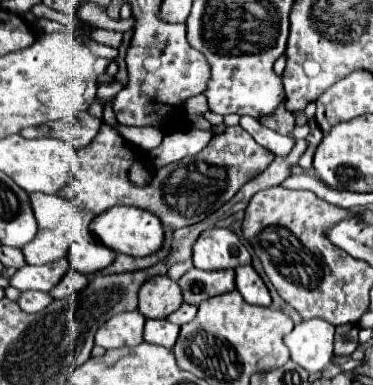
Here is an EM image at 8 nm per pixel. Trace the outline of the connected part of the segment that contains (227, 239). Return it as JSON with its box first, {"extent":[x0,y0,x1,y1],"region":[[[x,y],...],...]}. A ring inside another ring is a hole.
{"extent":[194,228,250,270],"region":[[[212,228],[194,244],[194,266],[200,270],[226,270],[250,264],[250,252],[228,228]]]}

